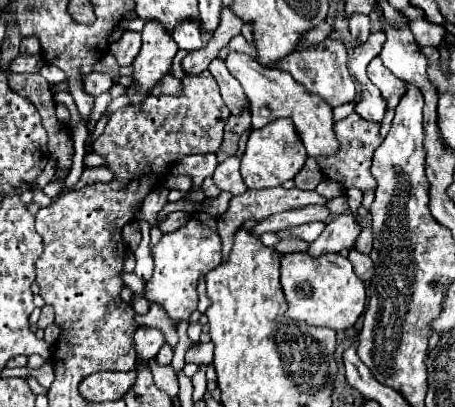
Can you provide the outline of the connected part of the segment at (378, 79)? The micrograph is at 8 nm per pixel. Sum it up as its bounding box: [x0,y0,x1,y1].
[368,57,406,107]

